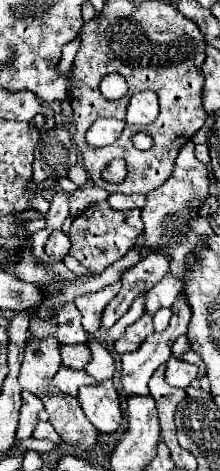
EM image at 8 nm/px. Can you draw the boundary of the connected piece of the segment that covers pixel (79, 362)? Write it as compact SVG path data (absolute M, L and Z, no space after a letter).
M75 344L75 346L61 346L61 358L63 364L71 368L85 368L93 356L87 344Z

